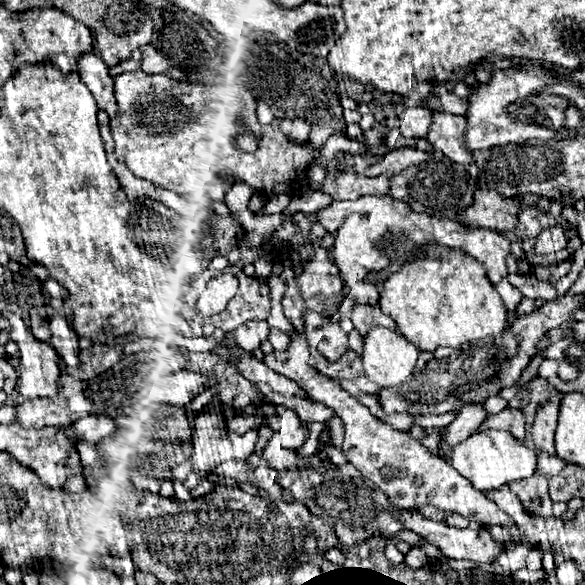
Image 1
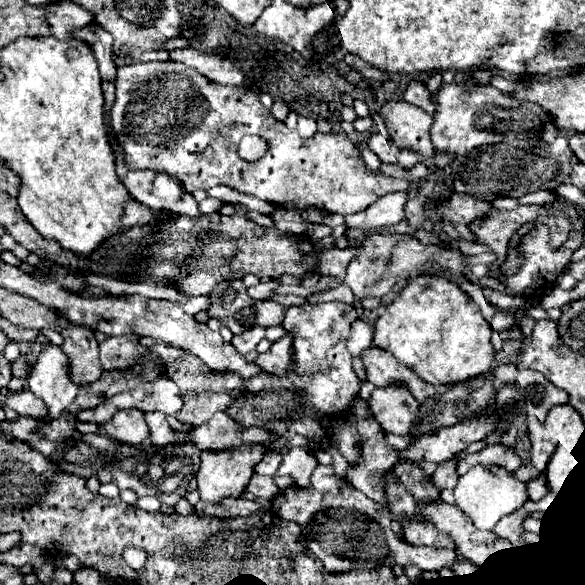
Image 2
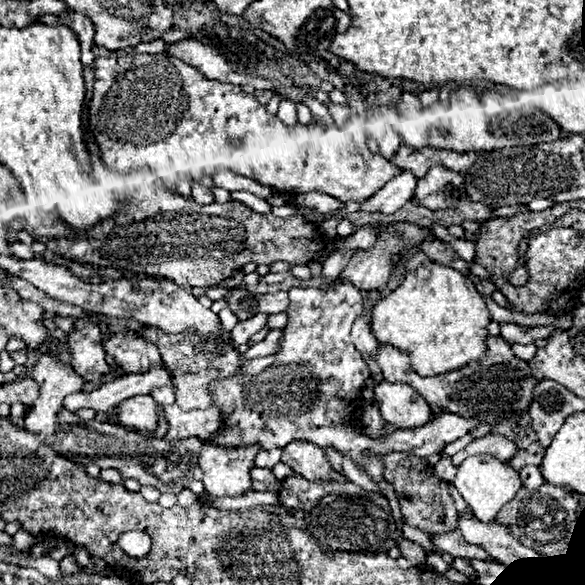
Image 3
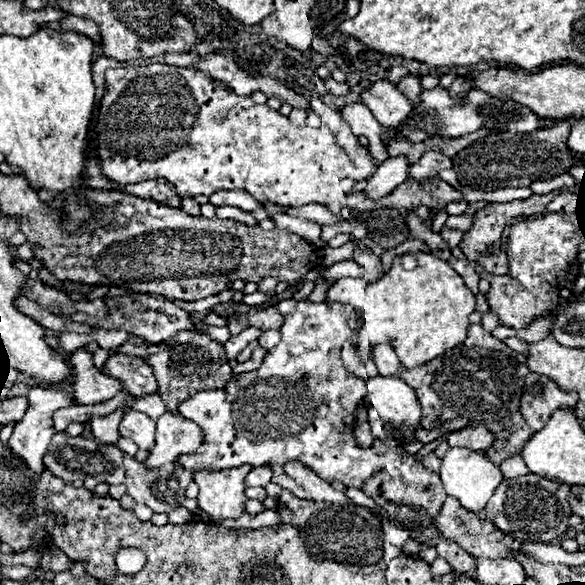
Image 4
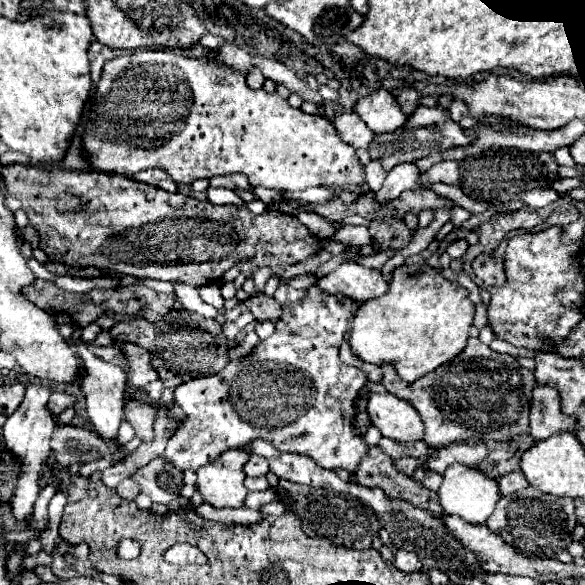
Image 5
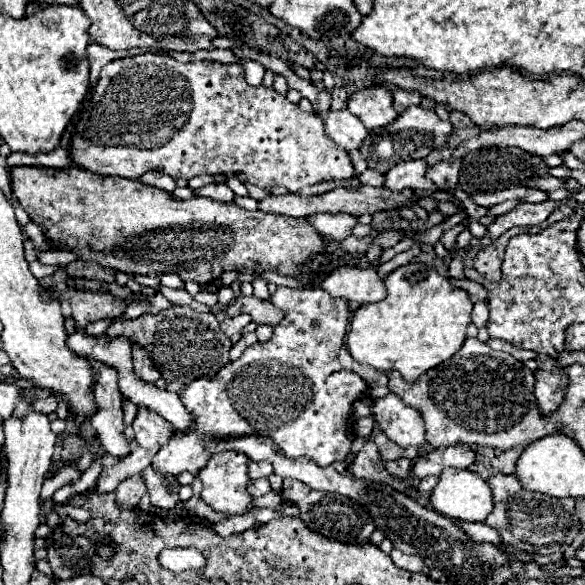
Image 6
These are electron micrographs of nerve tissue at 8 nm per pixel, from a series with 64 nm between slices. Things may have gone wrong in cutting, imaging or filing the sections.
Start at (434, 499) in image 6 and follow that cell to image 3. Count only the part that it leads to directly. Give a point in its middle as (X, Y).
(487, 484)

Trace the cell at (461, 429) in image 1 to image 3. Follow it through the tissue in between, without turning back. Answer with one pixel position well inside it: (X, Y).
(446, 468)

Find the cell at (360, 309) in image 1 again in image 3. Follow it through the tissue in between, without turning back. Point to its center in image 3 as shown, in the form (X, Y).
(500, 385)

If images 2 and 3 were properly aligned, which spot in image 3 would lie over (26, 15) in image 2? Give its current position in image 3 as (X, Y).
(9, 8)

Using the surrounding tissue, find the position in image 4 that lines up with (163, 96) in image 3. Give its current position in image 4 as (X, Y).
(175, 106)

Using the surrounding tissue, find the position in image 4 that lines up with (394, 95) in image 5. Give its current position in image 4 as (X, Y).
(392, 82)

